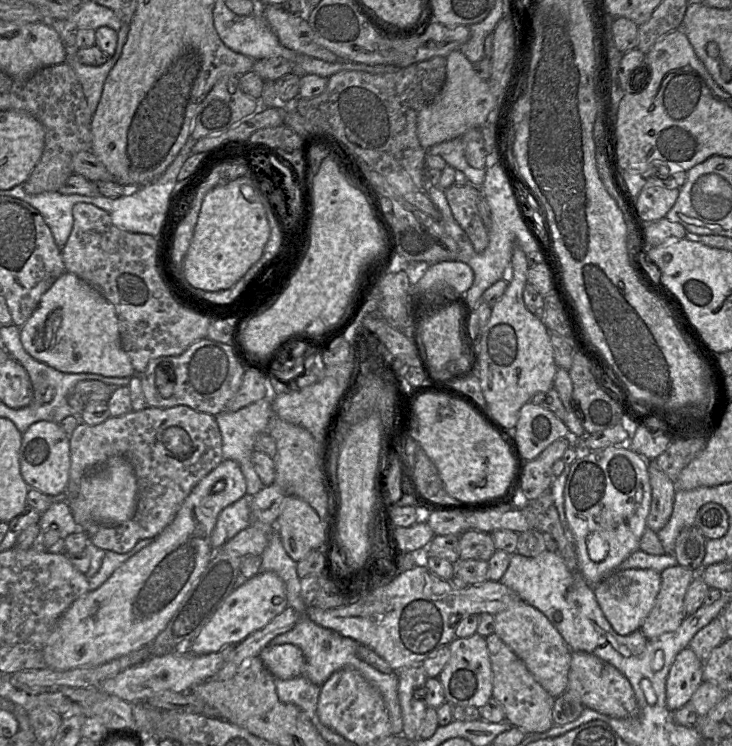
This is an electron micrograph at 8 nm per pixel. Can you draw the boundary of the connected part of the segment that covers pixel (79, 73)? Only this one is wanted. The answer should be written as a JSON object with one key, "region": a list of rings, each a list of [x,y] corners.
{"region":[[[66,46],[66,61],[65,61],[65,63],[69,64],[73,68],[79,82],[82,85],[83,93],[85,95],[90,113],[93,115],[96,111],[96,108],[97,108],[99,102],[100,102],[100,98],[101,98],[102,92],[103,92],[104,82],[105,82],[109,72],[114,67],[114,65],[116,64],[116,62],[118,61],[118,59],[120,57],[115,57],[117,54],[117,51],[115,51],[114,55],[109,57],[108,61],[106,63],[104,63],[103,65],[90,66],[90,65],[82,64],[77,59],[76,50],[77,50],[77,48],[67,48],[67,46]]]}

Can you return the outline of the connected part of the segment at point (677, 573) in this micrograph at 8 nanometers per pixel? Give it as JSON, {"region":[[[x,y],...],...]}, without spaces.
{"region":[[[676,565],[661,572],[660,591],[640,631],[648,639],[657,639],[675,631],[686,618],[684,597],[696,571]]]}

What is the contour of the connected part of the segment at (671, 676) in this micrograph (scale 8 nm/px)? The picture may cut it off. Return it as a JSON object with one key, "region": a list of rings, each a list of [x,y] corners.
{"region":[[[690,647],[681,650],[674,659],[666,679],[666,704],[676,711],[690,703],[703,680],[703,665]]]}

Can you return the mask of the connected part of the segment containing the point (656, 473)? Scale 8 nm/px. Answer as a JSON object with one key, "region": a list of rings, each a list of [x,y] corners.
{"region":[[[648,461],[648,472],[652,491],[650,512],[646,520],[647,528],[659,532],[669,521],[673,512],[676,484],[654,461]]]}

